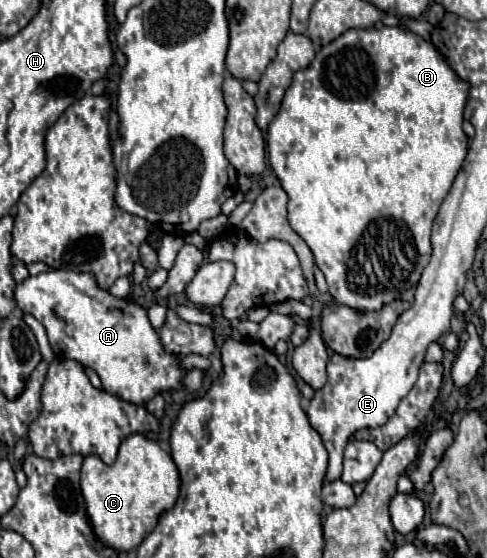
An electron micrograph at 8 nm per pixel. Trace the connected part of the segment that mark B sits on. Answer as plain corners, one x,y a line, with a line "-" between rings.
387,26
381,30
347,30
337,40
323,46
307,68
295,72
293,82
283,96
279,112
269,124
267,152
271,168
289,196
289,224
311,248
317,266
325,274
329,294
335,298
335,302
355,308
355,312
377,312
379,308
383,308
383,304
401,298
409,288
419,282
419,276
423,274
423,268
431,258
431,224
467,156
467,136
463,132
463,108
467,102
467,94
467,82
463,82
451,70
451,66
431,42
425,42
415,32
405,32

